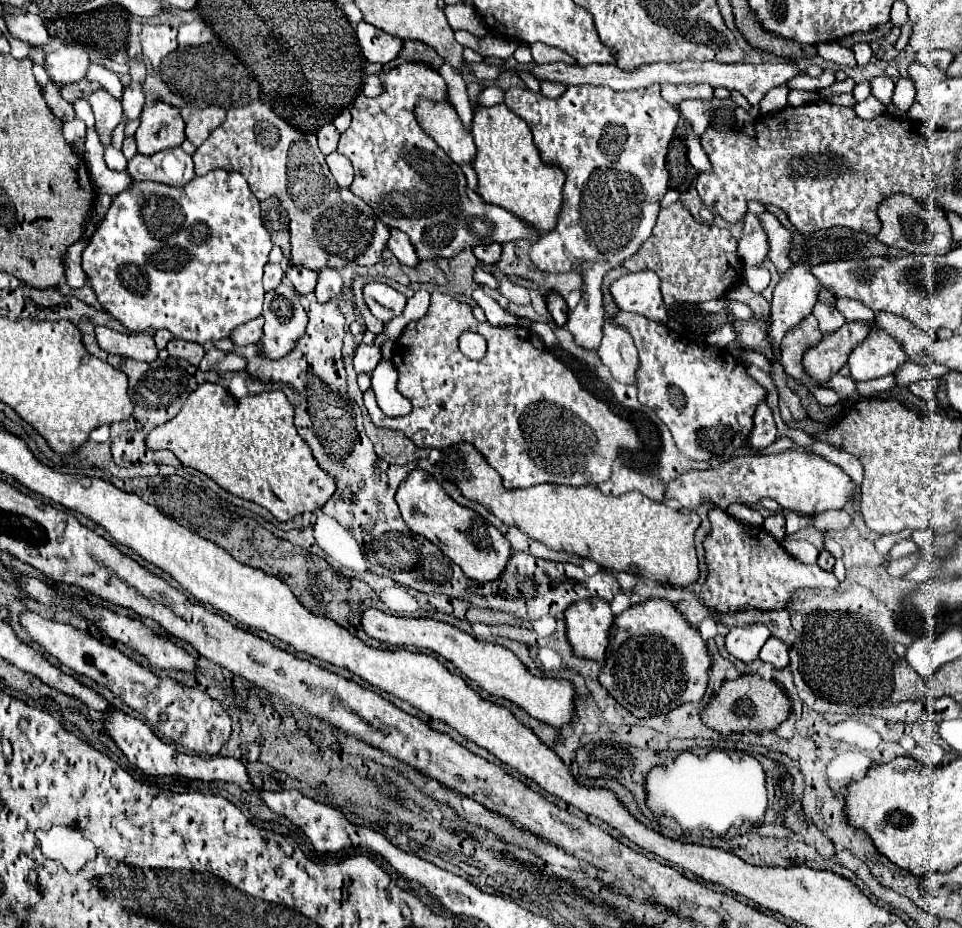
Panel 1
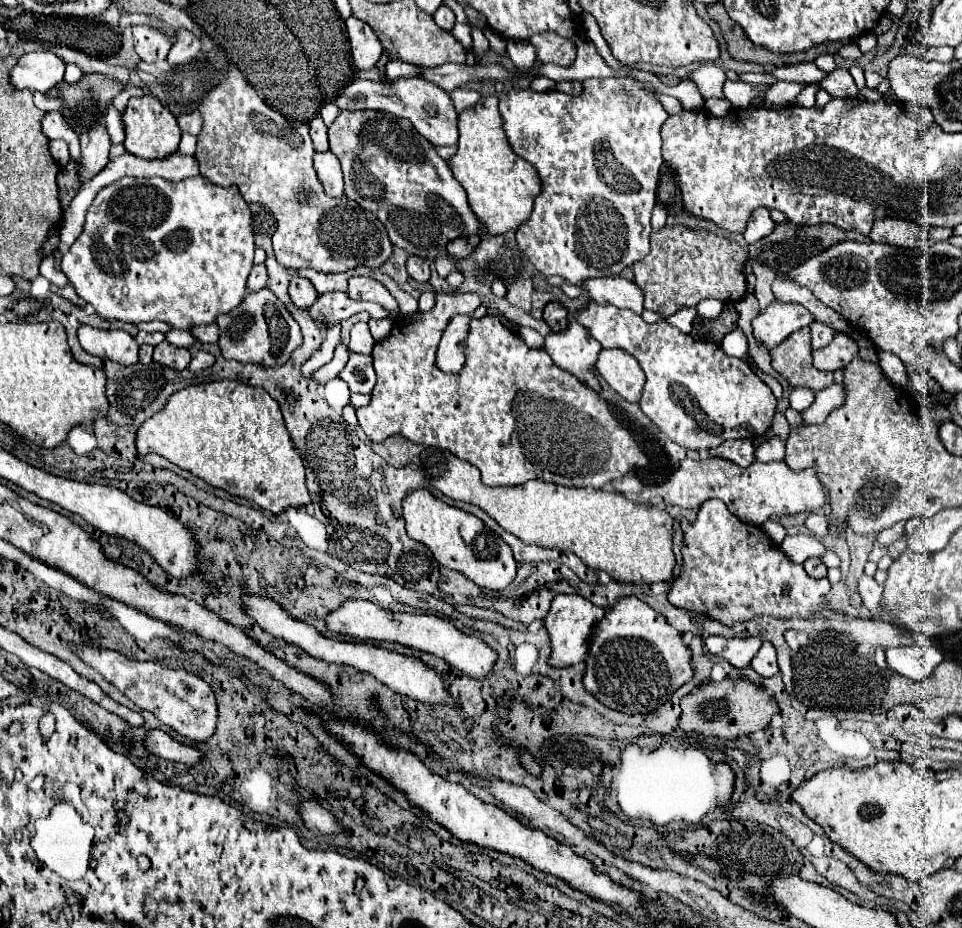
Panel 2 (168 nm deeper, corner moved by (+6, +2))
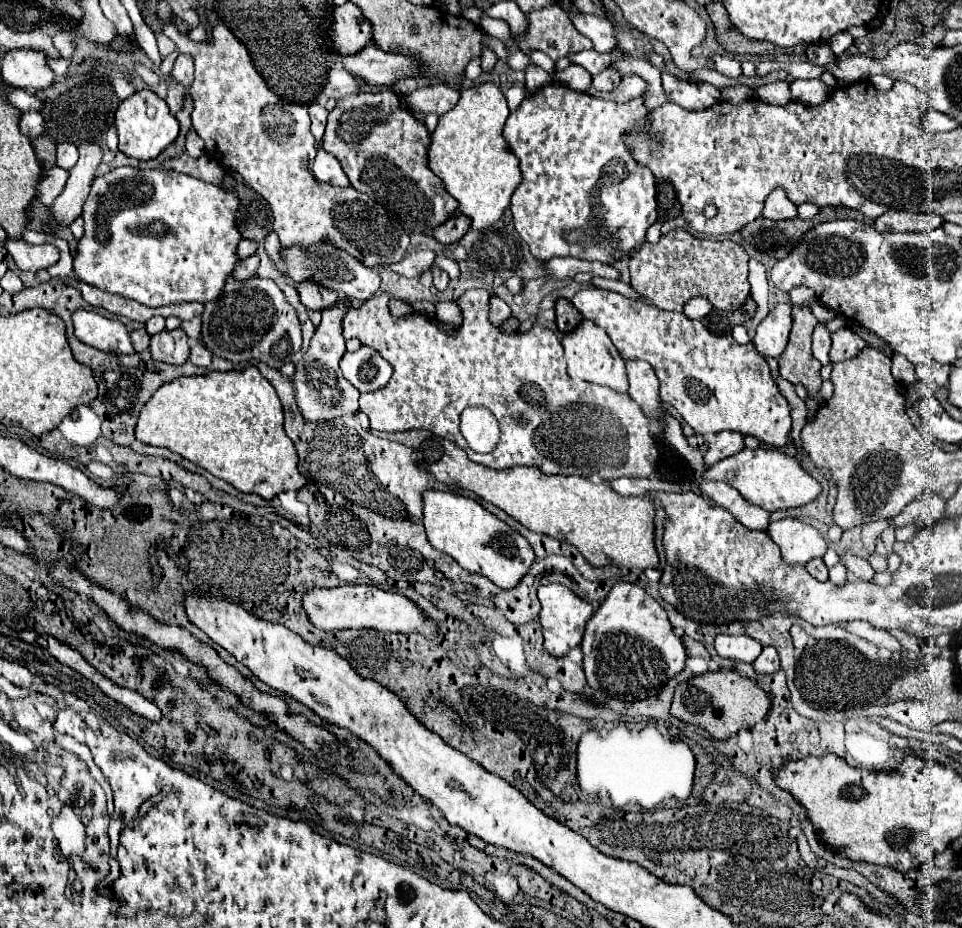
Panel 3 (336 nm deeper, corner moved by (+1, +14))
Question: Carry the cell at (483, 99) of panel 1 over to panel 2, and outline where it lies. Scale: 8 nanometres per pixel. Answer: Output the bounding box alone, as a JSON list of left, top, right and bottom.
[450,88,482,112]

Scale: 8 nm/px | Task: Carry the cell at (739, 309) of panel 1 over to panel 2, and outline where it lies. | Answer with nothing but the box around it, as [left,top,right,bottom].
[696,300,724,318]

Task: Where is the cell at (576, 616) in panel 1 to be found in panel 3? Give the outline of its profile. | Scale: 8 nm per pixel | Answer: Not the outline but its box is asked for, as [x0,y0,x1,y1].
[537,584,593,658]

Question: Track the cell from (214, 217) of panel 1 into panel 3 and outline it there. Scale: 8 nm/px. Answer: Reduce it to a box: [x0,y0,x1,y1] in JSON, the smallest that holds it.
[73,166,241,308]

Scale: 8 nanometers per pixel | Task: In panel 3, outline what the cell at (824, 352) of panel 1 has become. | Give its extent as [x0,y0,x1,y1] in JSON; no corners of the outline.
[831,328,867,364]

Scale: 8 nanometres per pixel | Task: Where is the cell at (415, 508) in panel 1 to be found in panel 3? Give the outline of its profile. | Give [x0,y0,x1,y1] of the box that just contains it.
[423,490,535,590]

